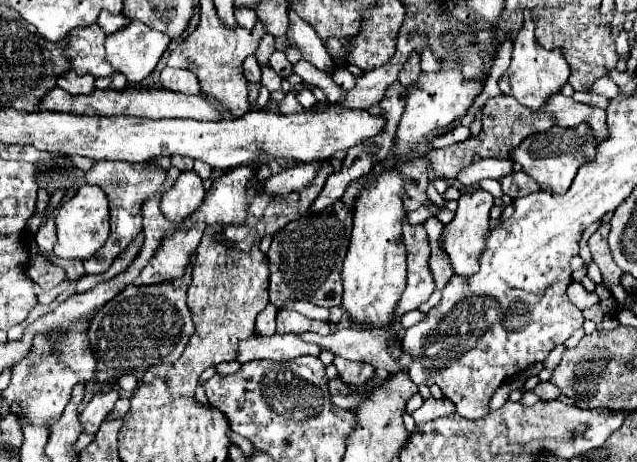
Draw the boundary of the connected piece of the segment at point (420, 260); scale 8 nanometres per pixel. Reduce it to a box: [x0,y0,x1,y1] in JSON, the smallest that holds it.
[397,220,435,316]

